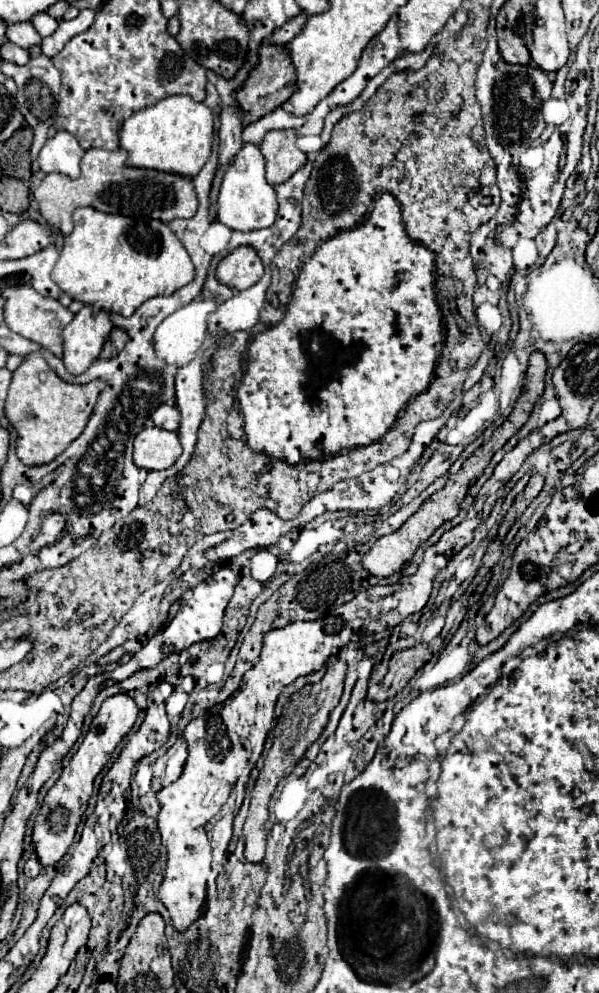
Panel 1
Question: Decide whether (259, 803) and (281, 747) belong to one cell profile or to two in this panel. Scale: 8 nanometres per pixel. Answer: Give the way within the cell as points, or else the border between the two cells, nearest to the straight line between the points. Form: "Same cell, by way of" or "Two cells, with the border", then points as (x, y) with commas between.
Same cell, by way of (267, 774)

